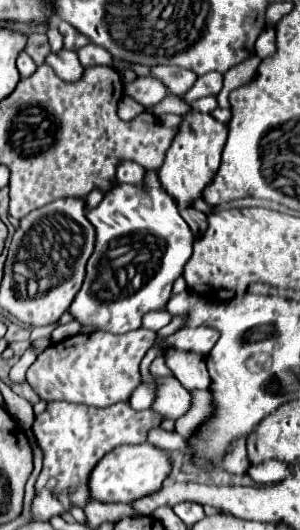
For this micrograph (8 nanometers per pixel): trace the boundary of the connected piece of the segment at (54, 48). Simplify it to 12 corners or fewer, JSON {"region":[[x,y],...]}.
{"region":[[50,27],[47,36],[51,52],[63,48],[63,36],[57,28]]}

